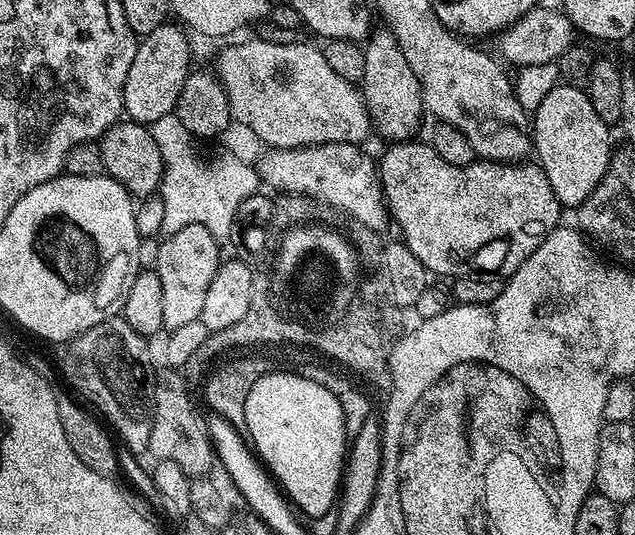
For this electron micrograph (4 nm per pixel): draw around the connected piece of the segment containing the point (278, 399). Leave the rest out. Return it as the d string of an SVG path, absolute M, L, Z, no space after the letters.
M294 371L287 373L262 372L251 387L245 404L247 427L244 432L251 442L257 457L263 462L273 480L283 490L284 496L304 516L322 516L338 504L339 490L342 488L342 470L345 468L347 438L343 427L343 407L341 398L305 375Z

